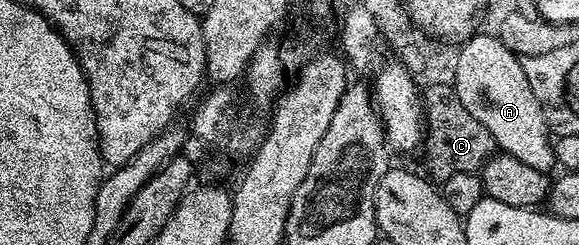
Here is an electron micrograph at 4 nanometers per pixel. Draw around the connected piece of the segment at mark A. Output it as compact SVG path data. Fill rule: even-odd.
M477 34L459 45L454 87L458 98L462 98L462 106L490 130L501 153L526 162L526 166L534 166L534 170L551 173L557 167L554 140L548 119L538 98L534 98L534 90L530 90L530 82L526 82L526 70L522 70L520 62L521 57L506 47L499 35Z

